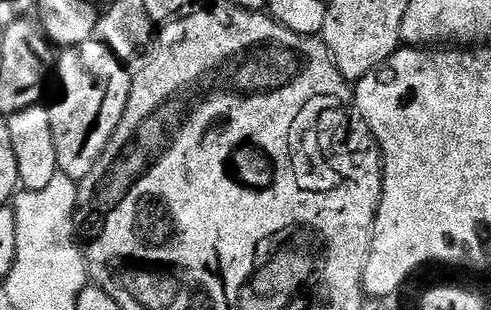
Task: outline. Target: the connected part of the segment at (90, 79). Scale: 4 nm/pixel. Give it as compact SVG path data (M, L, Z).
M97 38L66 48L56 57L55 88L57 84L58 92L48 110L60 175L78 182L87 178L103 150L107 150L127 110L131 72L125 68L128 67L123 61Z

